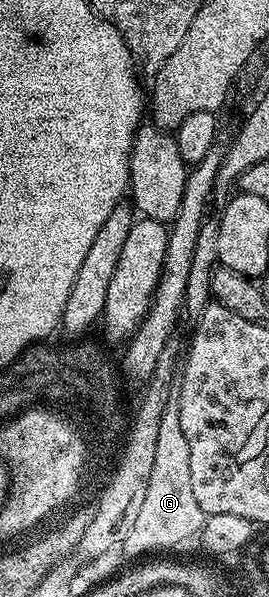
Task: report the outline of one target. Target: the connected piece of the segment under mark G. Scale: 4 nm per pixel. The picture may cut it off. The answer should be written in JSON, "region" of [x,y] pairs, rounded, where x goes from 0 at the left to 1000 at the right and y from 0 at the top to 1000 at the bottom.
{"region":[[[636,652],[617,685],[587,715],[580,759],[565,772],[565,791],[550,802],[535,841],[491,876],[491,886],[457,898],[446,920],[476,933],[506,933],[543,923],[632,920],[714,901],[766,874],[766,864],[729,832],[717,831],[710,786],[703,784],[699,739],[669,714],[665,652]]]}

